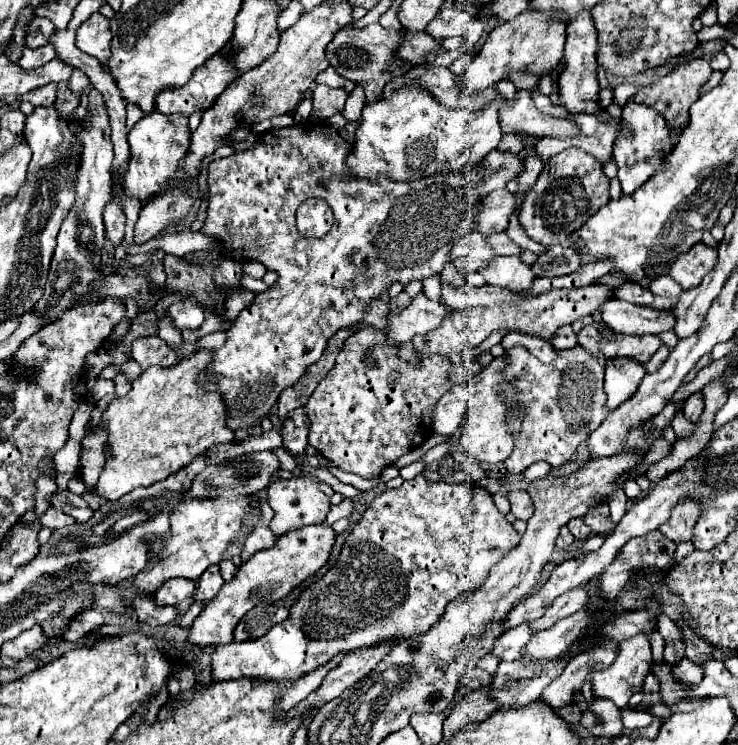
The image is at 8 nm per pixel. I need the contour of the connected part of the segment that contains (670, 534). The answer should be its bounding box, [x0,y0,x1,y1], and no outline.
[659,498,701,544]

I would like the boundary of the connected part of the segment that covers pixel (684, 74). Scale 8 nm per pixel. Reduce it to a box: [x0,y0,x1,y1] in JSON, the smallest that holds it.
[631,58,713,128]

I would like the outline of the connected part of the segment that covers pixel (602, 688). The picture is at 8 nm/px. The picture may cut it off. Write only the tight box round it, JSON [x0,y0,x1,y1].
[593,632,651,706]

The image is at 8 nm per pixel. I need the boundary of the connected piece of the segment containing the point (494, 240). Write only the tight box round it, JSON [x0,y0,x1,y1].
[487,232,521,256]

